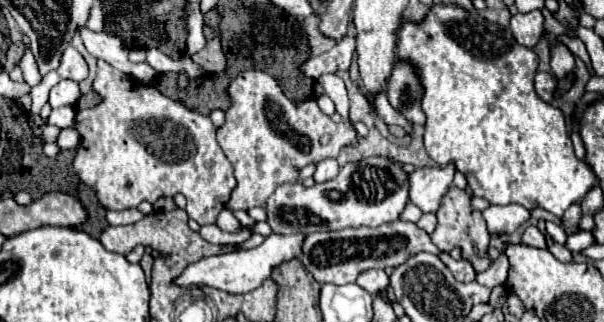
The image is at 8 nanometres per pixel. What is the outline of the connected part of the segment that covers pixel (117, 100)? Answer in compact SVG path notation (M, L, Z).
M104 60L96 62L92 88L102 100L94 108L76 110L74 128L82 142L72 166L80 182L94 188L100 204L106 210L128 210L142 200L154 204L160 196L184 194L190 218L200 226L216 224L220 210L228 206L236 178L216 142L212 120L170 100L156 86L138 84Z

